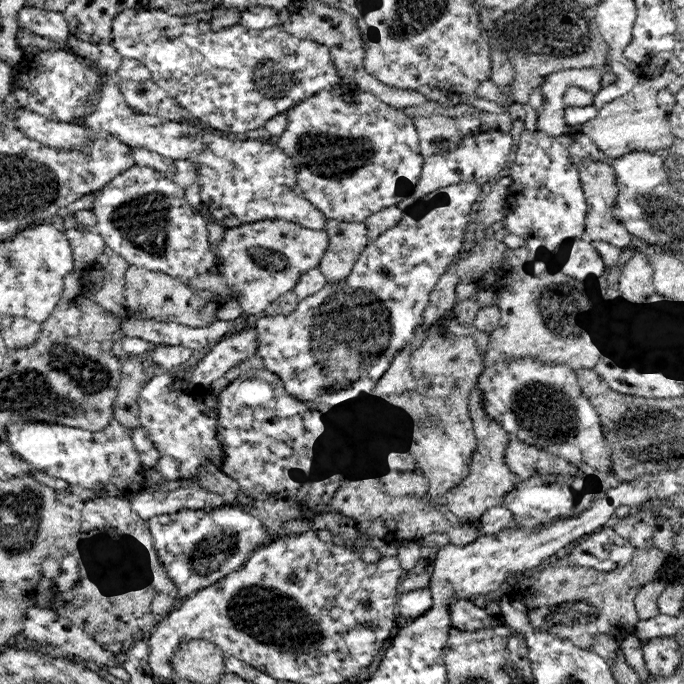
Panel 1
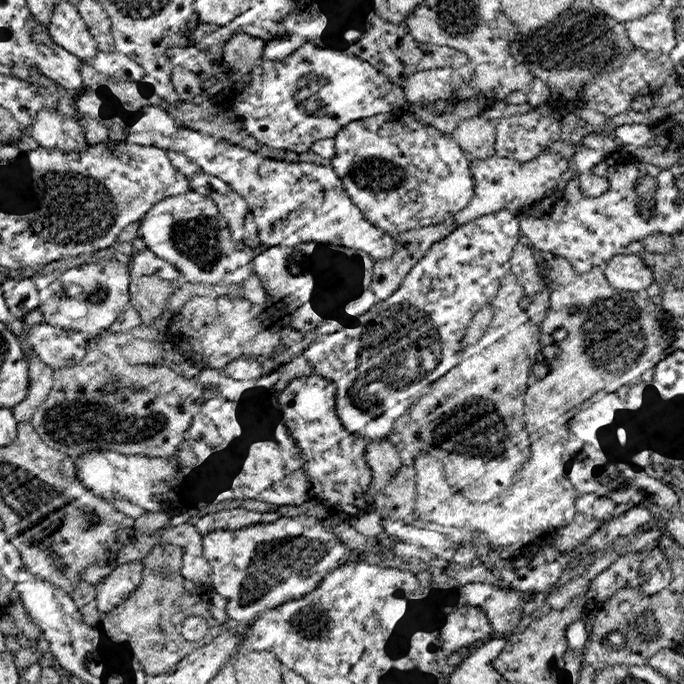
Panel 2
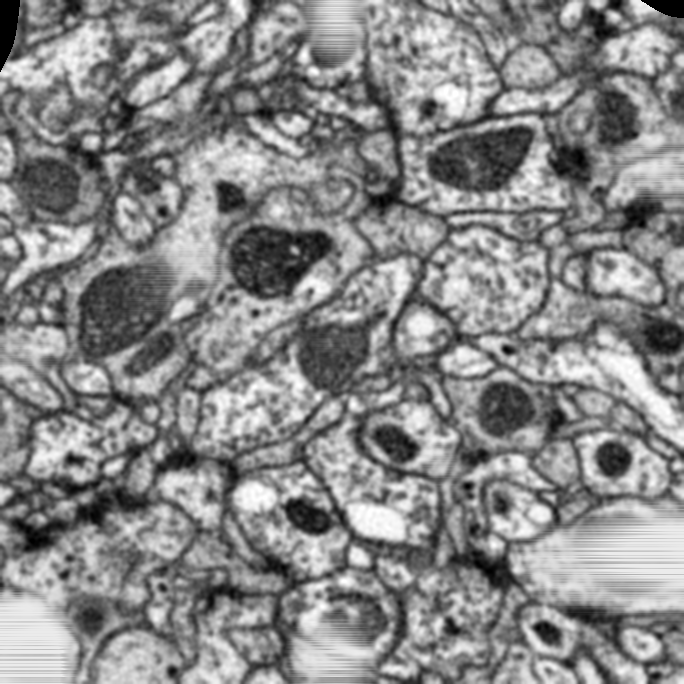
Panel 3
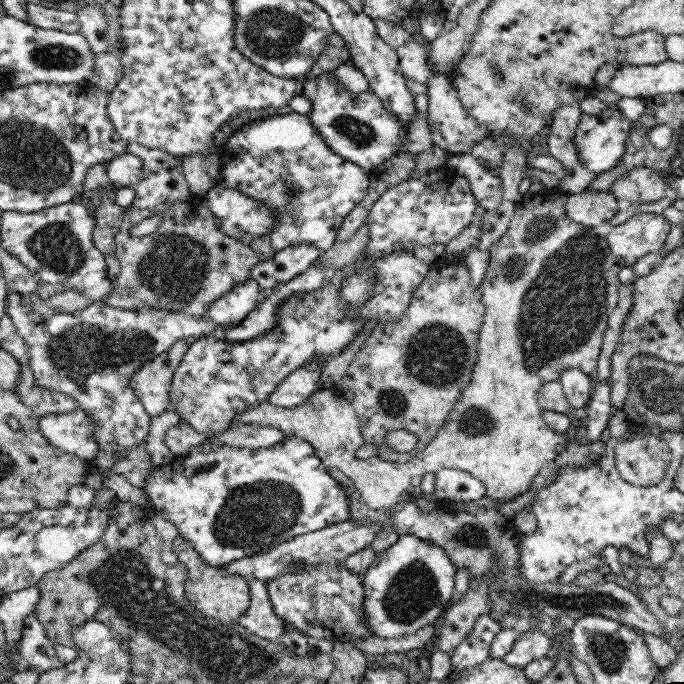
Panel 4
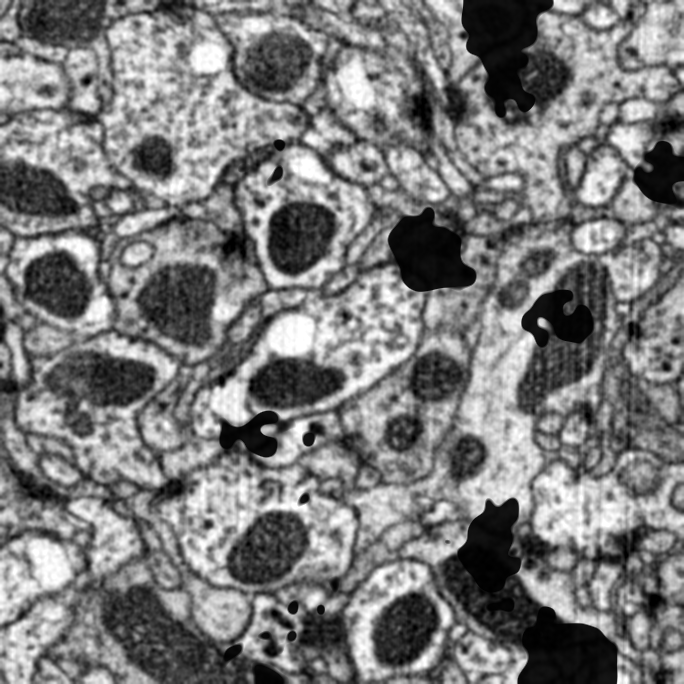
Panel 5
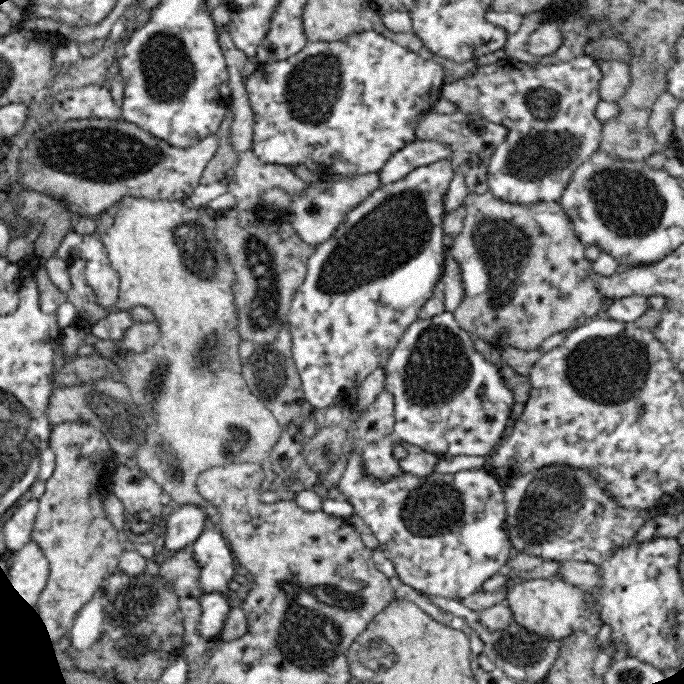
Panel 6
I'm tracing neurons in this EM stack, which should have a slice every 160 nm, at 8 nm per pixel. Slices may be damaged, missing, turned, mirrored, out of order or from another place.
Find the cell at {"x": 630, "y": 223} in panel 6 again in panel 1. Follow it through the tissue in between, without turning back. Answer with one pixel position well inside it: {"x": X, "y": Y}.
{"x": 24, "y": 277}

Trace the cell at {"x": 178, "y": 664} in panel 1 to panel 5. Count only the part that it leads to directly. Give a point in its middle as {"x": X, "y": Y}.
{"x": 224, "y": 614}

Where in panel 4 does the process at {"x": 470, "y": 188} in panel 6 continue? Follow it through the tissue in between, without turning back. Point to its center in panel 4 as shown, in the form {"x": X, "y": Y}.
{"x": 153, "y": 383}

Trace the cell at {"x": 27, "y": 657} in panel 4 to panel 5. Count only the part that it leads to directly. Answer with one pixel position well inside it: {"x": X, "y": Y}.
{"x": 51, "y": 682}

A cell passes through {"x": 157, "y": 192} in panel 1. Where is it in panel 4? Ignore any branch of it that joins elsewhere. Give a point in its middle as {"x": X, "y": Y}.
{"x": 126, "y": 171}

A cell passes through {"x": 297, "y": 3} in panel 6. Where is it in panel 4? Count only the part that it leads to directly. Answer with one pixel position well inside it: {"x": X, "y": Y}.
{"x": 261, "y": 619}

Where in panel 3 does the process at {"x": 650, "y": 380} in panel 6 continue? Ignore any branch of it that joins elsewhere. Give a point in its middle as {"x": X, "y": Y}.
{"x": 445, "y": 614}

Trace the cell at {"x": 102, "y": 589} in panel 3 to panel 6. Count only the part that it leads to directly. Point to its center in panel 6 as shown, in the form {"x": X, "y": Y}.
{"x": 316, "y": 588}

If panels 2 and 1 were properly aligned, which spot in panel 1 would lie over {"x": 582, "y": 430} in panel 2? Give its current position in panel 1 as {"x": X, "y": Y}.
{"x": 532, "y": 417}

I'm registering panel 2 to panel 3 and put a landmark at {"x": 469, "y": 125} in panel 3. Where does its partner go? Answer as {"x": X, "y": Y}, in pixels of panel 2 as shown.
{"x": 310, "y": 597}

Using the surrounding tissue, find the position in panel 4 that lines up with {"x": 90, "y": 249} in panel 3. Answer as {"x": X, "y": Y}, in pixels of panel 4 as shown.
{"x": 608, "y": 338}

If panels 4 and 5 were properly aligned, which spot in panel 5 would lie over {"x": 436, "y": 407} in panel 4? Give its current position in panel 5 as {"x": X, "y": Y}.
{"x": 435, "y": 436}

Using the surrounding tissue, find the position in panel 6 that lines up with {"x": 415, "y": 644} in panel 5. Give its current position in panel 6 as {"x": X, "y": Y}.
{"x": 146, "y": 73}

